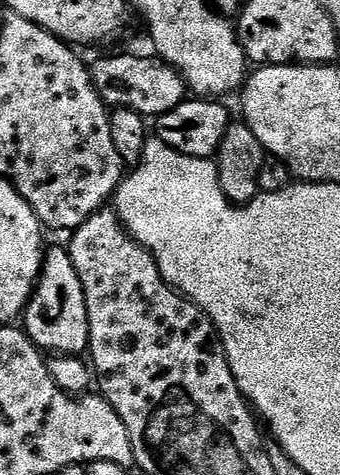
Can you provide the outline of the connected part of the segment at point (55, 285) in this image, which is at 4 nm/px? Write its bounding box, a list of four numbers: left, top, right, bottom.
[22,246,88,356]

